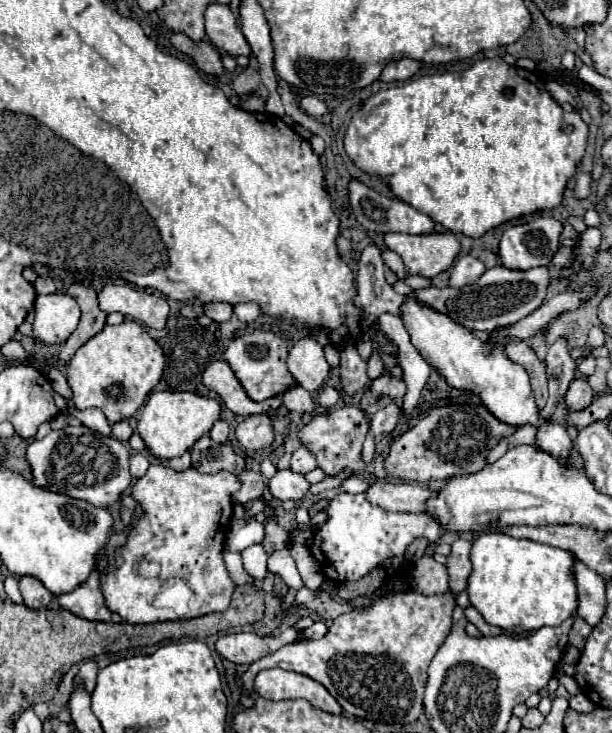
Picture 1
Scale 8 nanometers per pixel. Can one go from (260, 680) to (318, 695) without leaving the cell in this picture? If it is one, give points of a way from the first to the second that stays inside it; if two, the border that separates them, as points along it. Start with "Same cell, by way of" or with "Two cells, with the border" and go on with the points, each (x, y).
Same cell, by way of (280, 681), (291, 682)

